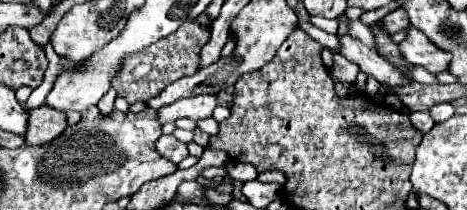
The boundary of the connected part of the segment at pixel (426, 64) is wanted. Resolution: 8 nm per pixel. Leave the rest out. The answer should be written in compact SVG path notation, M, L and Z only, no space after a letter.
M414 26L408 32L408 38L404 42L400 42L400 48L402 48L402 56L406 56L406 60L410 64L422 66L428 72L440 74L440 72L446 72L450 68L450 54L442 52L442 48L432 44Z

